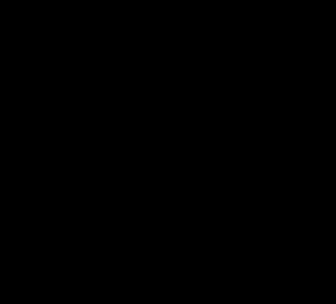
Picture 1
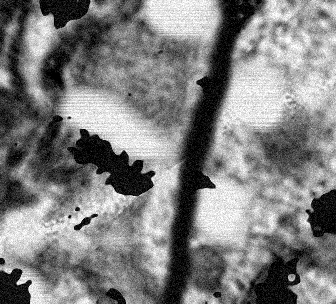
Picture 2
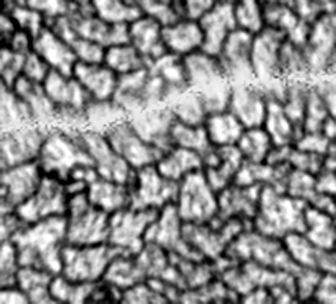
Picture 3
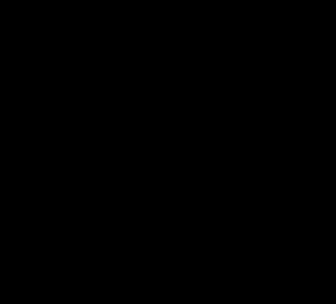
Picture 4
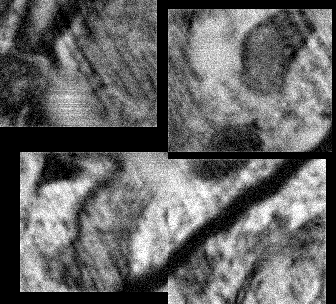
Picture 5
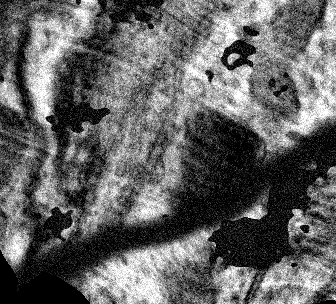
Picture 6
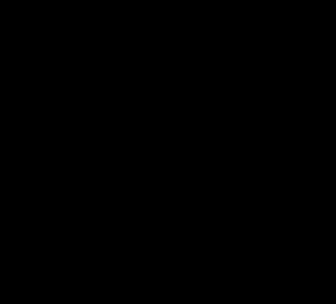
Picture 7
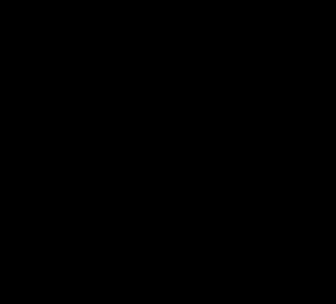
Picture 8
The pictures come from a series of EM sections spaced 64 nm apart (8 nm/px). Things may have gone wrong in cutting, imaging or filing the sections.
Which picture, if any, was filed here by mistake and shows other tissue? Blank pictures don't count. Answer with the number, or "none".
3

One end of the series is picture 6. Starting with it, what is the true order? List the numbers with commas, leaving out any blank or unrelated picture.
6, 2, 5

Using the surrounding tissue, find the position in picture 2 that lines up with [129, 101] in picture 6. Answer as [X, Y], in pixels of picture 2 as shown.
[123, 99]

